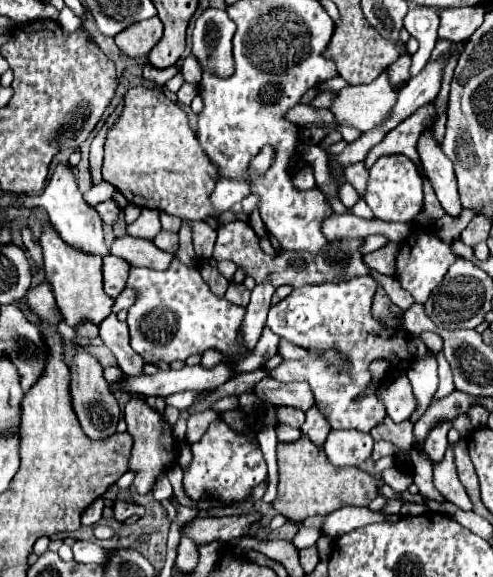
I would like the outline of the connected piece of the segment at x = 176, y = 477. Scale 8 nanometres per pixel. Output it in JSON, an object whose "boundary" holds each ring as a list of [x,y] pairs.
{"boundary":[[[175,464],[171,469],[168,470],[167,477],[173,487],[174,494],[178,502],[183,506],[194,507],[197,505],[197,502],[188,498],[186,494],[184,494],[184,489],[182,488],[182,478],[183,478],[183,470],[178,465]]]}

